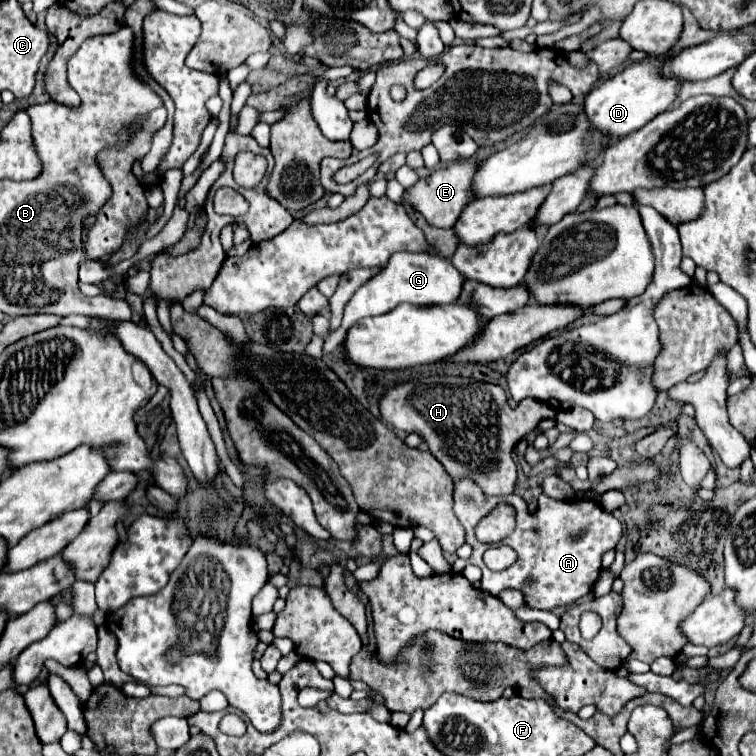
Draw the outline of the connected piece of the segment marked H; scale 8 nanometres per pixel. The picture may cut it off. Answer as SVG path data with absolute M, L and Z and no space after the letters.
M436 376L388 390L380 400L380 414L392 428L418 434L454 482L472 478L486 496L504 496L512 494L516 486L516 464L512 460L516 442L532 432L540 420L554 418L556 410L532 398L510 408L504 390L496 384Z

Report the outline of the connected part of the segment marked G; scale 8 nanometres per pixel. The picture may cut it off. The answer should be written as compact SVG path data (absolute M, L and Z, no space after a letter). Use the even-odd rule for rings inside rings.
M396 252L388 260L386 268L382 268L376 276L372 276L366 284L362 284L350 302L344 308L344 318L340 327L332 331L323 346L323 355L332 353L344 340L348 328L364 318L364 316L378 316L384 312L390 312L400 302L420 304L420 306L436 306L436 304L454 304L460 288L462 288L462 276L452 266L450 260L440 258L430 252Z

